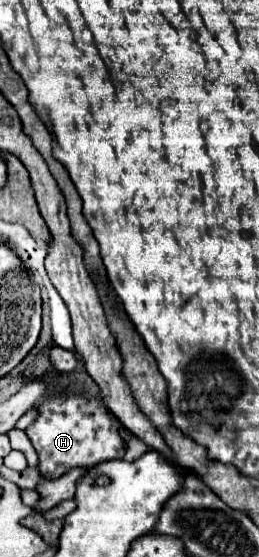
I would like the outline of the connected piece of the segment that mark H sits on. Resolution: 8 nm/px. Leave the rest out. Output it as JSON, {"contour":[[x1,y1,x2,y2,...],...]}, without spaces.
{"contour":[[83,389,55,391,37,407,37,413,37,419,25,429,25,433,39,455,37,469,43,479,57,479,75,467,93,469,105,461,123,459,125,447,123,437,119,435,119,425,103,405,99,393]]}

